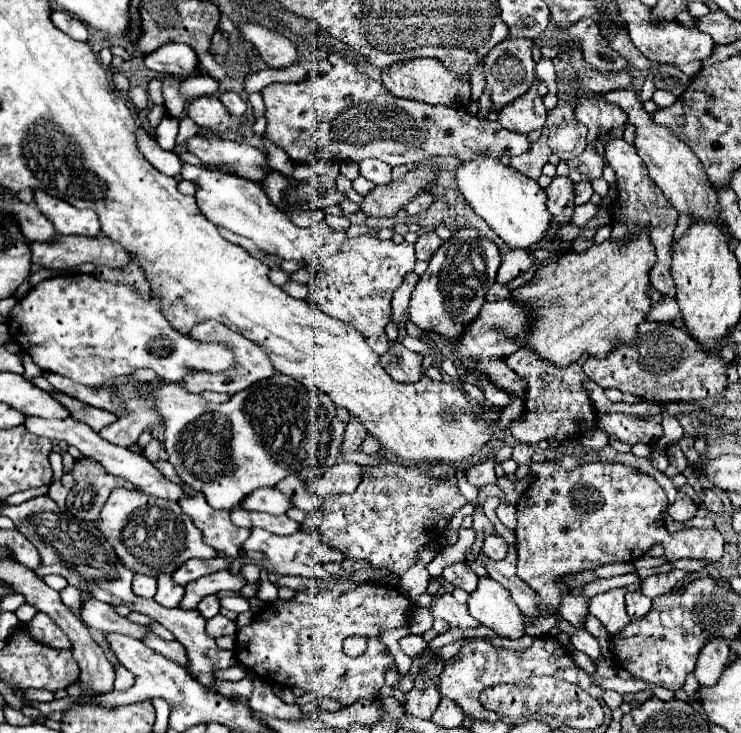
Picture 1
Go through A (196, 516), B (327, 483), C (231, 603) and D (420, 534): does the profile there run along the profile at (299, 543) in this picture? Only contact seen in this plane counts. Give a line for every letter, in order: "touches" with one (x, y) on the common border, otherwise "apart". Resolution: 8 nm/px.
A: touches (246, 539)
B: apart
C: apart
D: touches (313, 530)

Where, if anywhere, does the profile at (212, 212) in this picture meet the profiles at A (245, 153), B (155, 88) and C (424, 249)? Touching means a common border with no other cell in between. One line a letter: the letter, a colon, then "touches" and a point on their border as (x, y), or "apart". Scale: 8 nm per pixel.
A: touches (229, 172)
B: apart
C: touches (414, 253)

